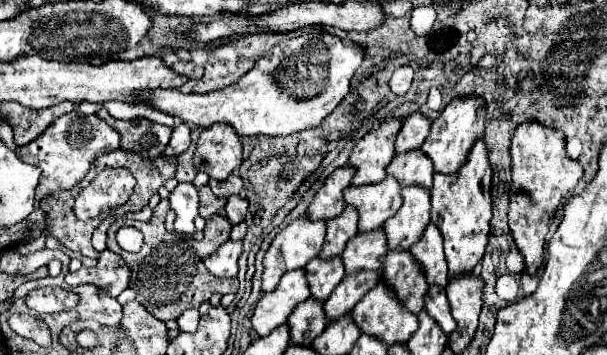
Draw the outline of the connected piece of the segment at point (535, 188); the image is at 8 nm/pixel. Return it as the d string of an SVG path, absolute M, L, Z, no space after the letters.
M537 121L517 125L511 137L511 185L509 185L509 229L515 245L525 257L525 271L537 275L543 265L545 235L549 221L553 219L559 205L563 205L569 191L573 191L583 177L579 161L569 159L565 151L563 131L545 127Z

